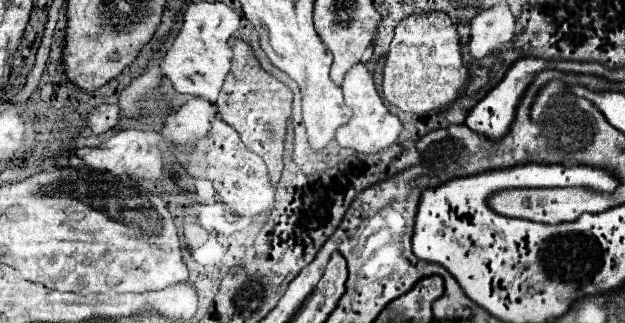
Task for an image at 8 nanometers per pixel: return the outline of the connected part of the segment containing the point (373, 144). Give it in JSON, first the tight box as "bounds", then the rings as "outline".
{"bounds":[337,64,401,154],"outline":[[[355,64],[347,74],[345,74],[345,80],[343,80],[343,96],[345,96],[345,104],[353,110],[353,116],[347,124],[339,126],[337,130],[337,142],[339,146],[343,148],[351,148],[355,152],[361,152],[361,154],[379,154],[383,152],[385,148],[389,148],[401,134],[401,122],[397,116],[393,116],[381,96],[377,94],[377,88],[375,88],[375,82],[371,78],[371,74],[367,72],[367,68],[363,64]]]}

